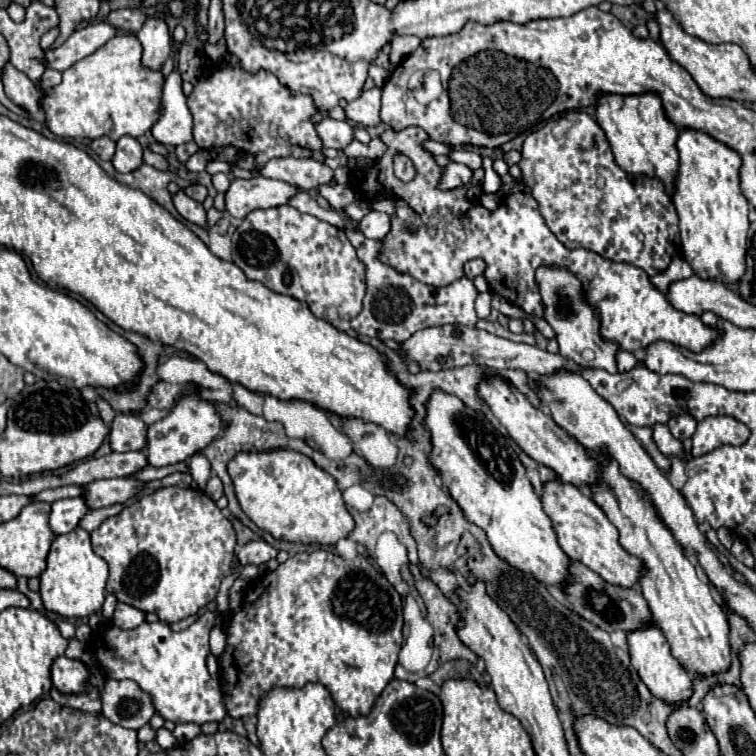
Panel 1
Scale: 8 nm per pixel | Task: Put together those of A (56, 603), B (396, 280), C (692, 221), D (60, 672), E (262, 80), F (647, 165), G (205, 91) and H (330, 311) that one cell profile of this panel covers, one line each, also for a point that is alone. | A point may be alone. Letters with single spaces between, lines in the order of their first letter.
A
B
C
D
E G
F
H

